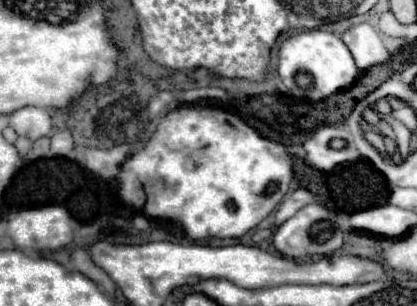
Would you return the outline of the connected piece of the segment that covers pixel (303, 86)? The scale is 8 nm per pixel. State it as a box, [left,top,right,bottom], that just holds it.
[278,30,358,100]

